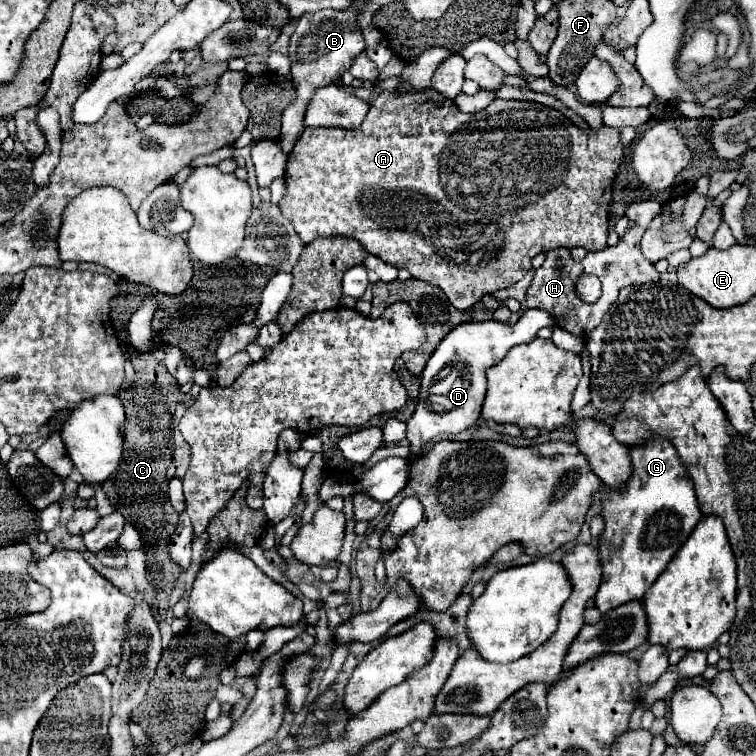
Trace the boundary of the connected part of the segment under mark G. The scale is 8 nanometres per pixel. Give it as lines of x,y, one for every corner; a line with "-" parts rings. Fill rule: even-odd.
653,438
651,442
645,442
639,448
631,448
631,460
633,460
633,476
629,478
627,486
623,490
611,490
609,500
603,506
605,532
599,536
603,580
595,594
595,606
601,614
605,614
611,608
617,608
621,604
627,604
631,600
641,600
643,594
647,592
647,588
667,568
669,560
683,546
683,542
689,538
695,524
703,516
699,512
699,502
695,498
691,478
687,476
687,470
683,468
683,464
669,440

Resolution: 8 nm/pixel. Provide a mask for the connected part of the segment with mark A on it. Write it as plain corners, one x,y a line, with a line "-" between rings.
383,90
371,102
371,108
363,120
363,124
355,130
343,128
305,128
299,140
295,142
293,154
289,154
287,170
285,170
285,186
287,192
279,202
279,210
283,216
293,224
297,236
309,244
317,238
331,238
331,236
345,236
355,238
363,248
379,256
383,262
395,268
407,268
413,278
423,280
427,284
439,286
451,304
457,310
469,310
477,304
485,294
493,294
499,288
509,288
525,272
529,272
529,260
533,260
539,252
549,252
555,248
575,248
583,246
589,252
603,250
607,246
607,232
609,232
609,206
613,202
613,180
617,168
623,160
623,144
619,140
617,128
599,128
599,130
581,130
561,112
535,104
535,102
517,102
517,100
501,100
495,98
487,108
475,114
463,114
453,100
441,96
435,90
421,90
421,92
391,92

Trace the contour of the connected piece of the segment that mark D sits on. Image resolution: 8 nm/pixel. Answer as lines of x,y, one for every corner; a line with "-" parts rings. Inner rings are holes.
527,310
517,320
515,326
507,326
503,322
487,320
487,322
467,322
459,324
451,330
433,356
427,360
427,366
421,374
421,392
417,400
415,414
407,422
407,440
411,442
411,456
417,456
421,448
433,440
437,434
463,432
471,428
479,416
485,400
485,370
499,364
501,358
517,344
529,342
537,336
537,330
545,326
555,326
551,314
545,310

